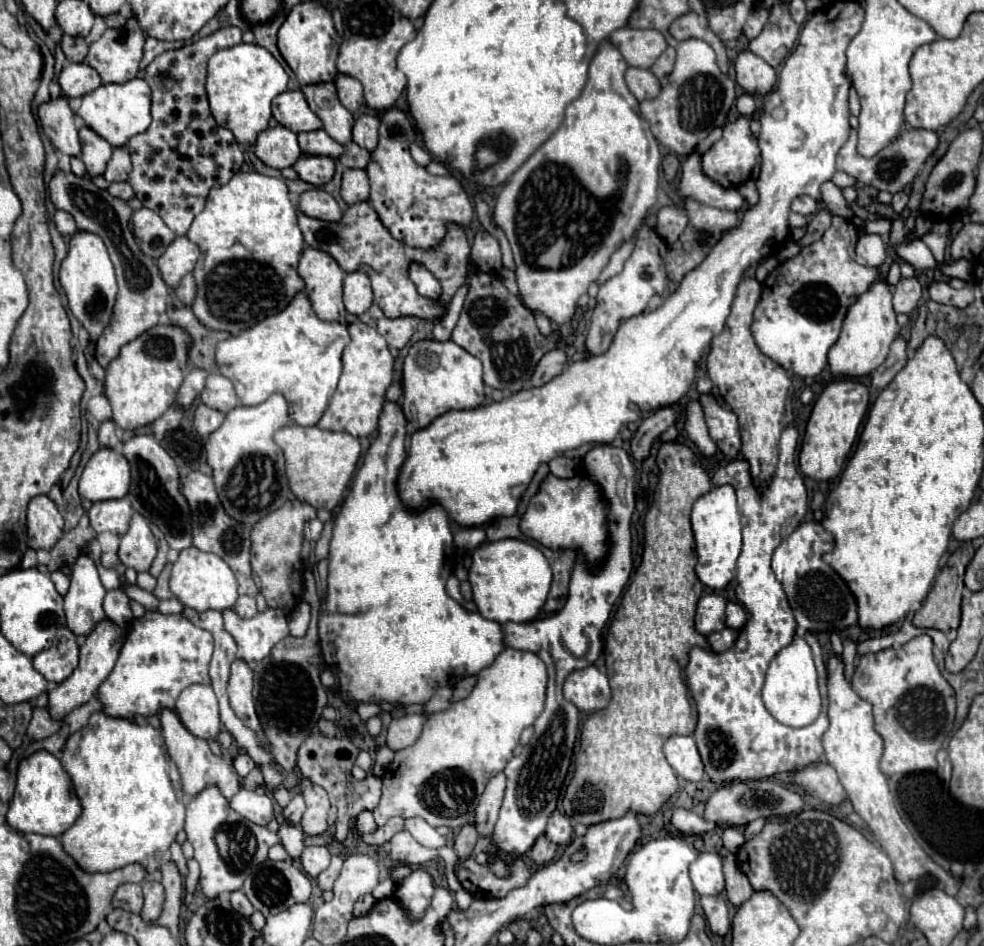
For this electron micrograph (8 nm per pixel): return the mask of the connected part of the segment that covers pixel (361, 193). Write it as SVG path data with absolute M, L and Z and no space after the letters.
M347 169L343 173L341 199L347 205L369 199L369 177L367 177L367 173L363 169Z

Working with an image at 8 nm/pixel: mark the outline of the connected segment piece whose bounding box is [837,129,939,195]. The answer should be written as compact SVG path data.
M851 129L849 141L839 149L837 169L845 171L851 177L855 177L859 183L865 183L865 185L871 185L871 187L875 187L879 191L889 191L891 195L895 195L895 193L903 191L915 179L915 175L919 173L919 169L925 163L925 159L935 151L937 141L939 141L939 137L933 131L909 129L903 135L899 135L889 147L885 147L879 155L875 155L871 159L865 159L865 157L861 157L857 153L857 130Z

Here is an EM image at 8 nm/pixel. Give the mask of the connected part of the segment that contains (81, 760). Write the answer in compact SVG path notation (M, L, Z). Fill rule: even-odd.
M97 713L91 715L87 727L79 729L67 739L61 763L69 773L83 807L81 817L61 835L65 853L69 853L87 873L113 871L131 863L139 863L147 867L147 871L155 871L159 867L159 859L165 857L169 845L175 841L185 823L185 803L179 773L163 749L161 731L147 723L129 723L125 719L113 719Z

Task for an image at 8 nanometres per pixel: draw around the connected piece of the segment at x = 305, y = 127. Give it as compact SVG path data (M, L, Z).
M285 91L273 99L273 117L293 133L321 129L321 119L309 109L301 91Z

